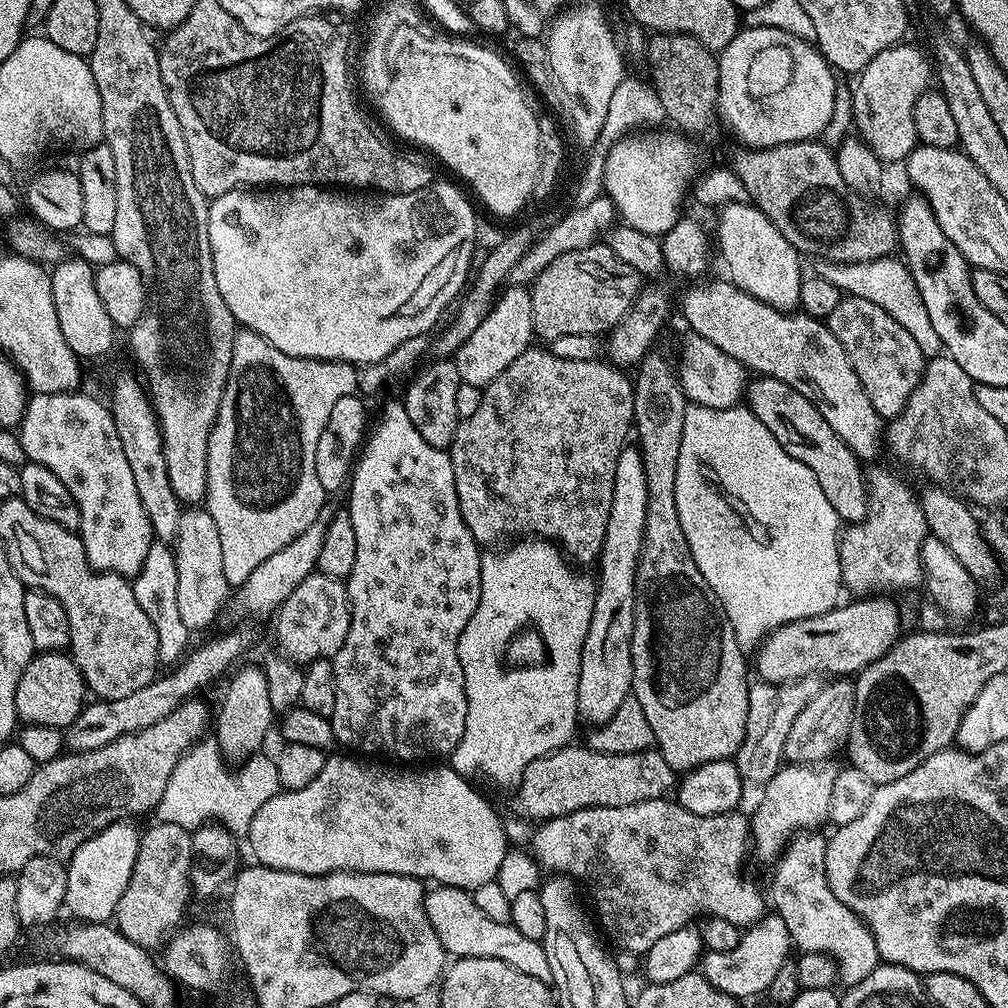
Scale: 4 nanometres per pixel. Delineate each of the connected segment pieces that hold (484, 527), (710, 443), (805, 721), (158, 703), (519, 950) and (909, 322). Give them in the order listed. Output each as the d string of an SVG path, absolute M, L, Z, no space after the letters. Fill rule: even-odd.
M529 346L522 354L518 354L518 358L514 358L514 362L510 362L510 366L506 366L506 370L502 370L502 374L498 374L498 378L494 378L494 382L490 382L482 390L482 402L478 405L478 410L474 410L474 414L470 414L470 418L460 421L460 425L456 427L456 433L452 439L452 447L450 455L452 458L452 469L454 470L454 490L458 494L458 506L462 510L462 518L466 522L466 526L470 530L470 534L475 538L477 545L480 546L496 546L503 536L512 536L508 538L543 538L549 542L555 542L569 557L572 556L577 560L575 563L588 564L597 559L600 555L600 547L604 544L606 538L606 522L610 518L610 506L614 498L614 470L618 470L618 458L622 454L622 450L629 443L630 437L634 432L634 390L632 389L632 380L627 371L621 370L619 367L613 366L611 363L603 362L599 359L587 360L586 362L574 362L570 358L558 358L558 354L554 354L547 347L536 348L537 346Z
M692 404L688 407L682 426L682 446L678 454L674 498L678 506L678 522L682 522L682 534L686 534L686 542L690 542L690 554L698 570L702 570L702 578L706 578L710 590L714 590L714 594L720 599L726 618L734 626L734 634L738 638L740 648L755 649L760 641L778 626L826 614L831 608L837 607L841 599L840 592L842 593L839 541L842 535L841 518L834 510L834 506L830 506L830 498L826 498L822 486L818 486L814 470L810 470L810 466L802 466L798 458L790 458L790 454L786 454L786 450L778 446L778 438L774 438L774 434L770 434L770 430L766 430L766 426L758 422L751 408L737 406L726 410L714 410L701 404Z
M836 678L825 683L818 694L804 707L802 714L794 718L790 734L786 734L784 760L789 764L823 764L833 759L836 751L848 743L850 722L854 718L856 685L851 679Z
M236 628L233 632L224 632L213 638L209 644L189 651L175 665L169 676L157 675L142 690L134 690L134 694L126 694L126 698L117 700L97 699L96 704L89 703L78 714L78 718L66 729L66 744L69 749L89 752L98 750L118 738L131 732L146 730L146 726L154 726L166 718L184 700L193 699L199 688L204 688L219 672L227 673L237 663L236 659L252 644L252 632L248 628ZM232 664L232 665L231 665ZM229 667L229 668L228 668ZM228 668L228 669L227 669Z
M448 884L432 886L425 891L424 909L426 918L434 926L438 938L442 942L445 953L449 957L485 956L498 958L514 970L522 970L522 974L530 974L530 978L538 978L545 982L551 981L550 962L546 958L546 950L541 941L526 938L512 924L494 922L474 906L471 891L462 888L451 888Z
M891 256L868 260L866 263L834 264L826 262L820 267L822 268L819 268L818 274L826 278L828 282L832 282L834 286L838 286L841 293L866 298L875 305L882 306L900 326L905 326L906 330L910 331L926 358L931 358L941 351L943 344L934 331L929 314L926 313L925 303L918 294L913 276L909 274L907 265L901 259Z

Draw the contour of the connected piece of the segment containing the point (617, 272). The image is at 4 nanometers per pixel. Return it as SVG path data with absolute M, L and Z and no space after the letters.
M597 242L588 248L574 250L570 254L562 254L538 274L538 278L532 281L530 291L532 294L532 331L541 341L551 342L554 338L562 338L564 334L590 334L600 336L611 332L612 328L632 309L636 297L641 295L642 277L607 243Z

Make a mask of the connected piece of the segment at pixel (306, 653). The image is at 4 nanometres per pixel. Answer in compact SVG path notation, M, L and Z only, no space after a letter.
M314 571L294 586L294 594L290 594L290 598L286 598L275 613L277 649L300 666L306 666L311 661L331 659L346 640L351 617L347 583Z

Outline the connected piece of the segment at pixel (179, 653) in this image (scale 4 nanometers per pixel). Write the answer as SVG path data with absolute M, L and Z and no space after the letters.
M153 539L150 550L146 554L146 562L138 570L131 581L134 598L138 598L138 606L146 610L146 618L154 622L154 634L158 634L161 661L168 666L175 665L189 651L190 634L178 615L178 570L175 566L175 554L163 540Z

